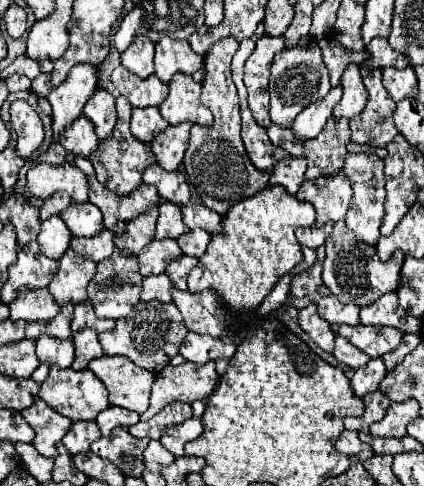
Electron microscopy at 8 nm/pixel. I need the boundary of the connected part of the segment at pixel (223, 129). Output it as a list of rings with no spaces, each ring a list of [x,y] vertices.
[[[222,38],[218,40],[206,54],[206,76],[202,82],[202,104],[210,108],[214,114],[214,126],[210,130],[206,128],[192,128],[190,132],[190,144],[184,156],[184,168],[194,184],[196,192],[204,200],[204,206],[218,214],[226,214],[234,204],[238,204],[244,198],[254,196],[256,192],[264,190],[270,180],[270,172],[258,170],[244,150],[241,139],[241,117],[238,92],[232,82],[230,62],[234,52],[238,50],[238,42],[234,38]]]

